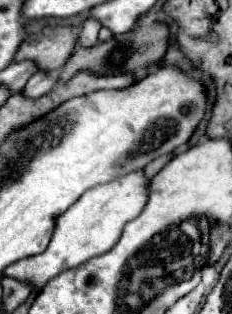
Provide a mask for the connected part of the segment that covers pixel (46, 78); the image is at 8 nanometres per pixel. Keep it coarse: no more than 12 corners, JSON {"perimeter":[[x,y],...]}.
{"perimeter":[[37,70],[21,94],[39,98],[57,82],[57,74]]}

